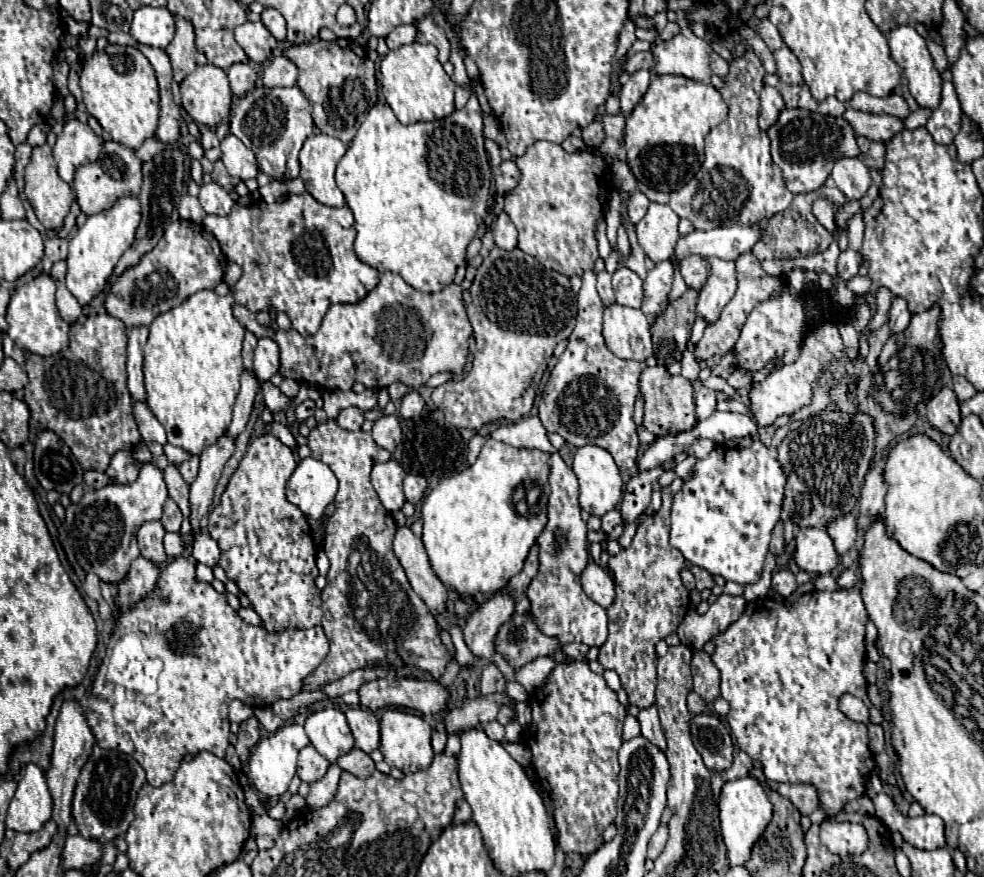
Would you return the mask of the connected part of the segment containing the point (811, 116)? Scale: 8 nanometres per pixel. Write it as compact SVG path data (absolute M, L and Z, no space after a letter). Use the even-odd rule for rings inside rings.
M784 109L778 123L768 131L772 143L772 159L782 167L788 191L810 193L824 185L834 161L842 157L860 157L852 125L844 117L828 117L806 109Z

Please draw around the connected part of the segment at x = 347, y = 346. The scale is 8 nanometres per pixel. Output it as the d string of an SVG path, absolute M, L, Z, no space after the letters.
M390 271L380 275L380 283L362 301L332 305L316 335L310 337L302 337L294 329L272 333L244 305L234 303L232 311L258 339L272 339L274 335L280 347L280 373L284 377L340 391L350 391L354 383L382 389L394 381L420 389L436 373L452 371L458 375L466 365L468 339L472 337L460 285L450 283L438 293L422 293Z

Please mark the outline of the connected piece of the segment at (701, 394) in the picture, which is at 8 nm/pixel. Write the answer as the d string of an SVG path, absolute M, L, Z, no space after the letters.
M698 385L696 393L694 393L694 401L696 401L698 419L706 419L708 415L712 415L716 411L716 391L714 389L706 389L706 387Z

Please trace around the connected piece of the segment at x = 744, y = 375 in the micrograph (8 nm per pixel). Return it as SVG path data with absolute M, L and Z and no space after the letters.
M740 367L726 379L734 389L742 389L742 387L750 387L750 381L754 377L754 371L742 371Z

